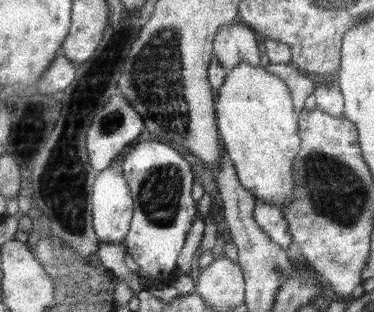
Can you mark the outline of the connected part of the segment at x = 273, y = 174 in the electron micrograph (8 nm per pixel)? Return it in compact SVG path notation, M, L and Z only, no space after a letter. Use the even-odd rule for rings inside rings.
M242 61L227 71L224 87L217 93L216 108L223 137L223 148L227 150L232 160L231 164L239 184L259 202L270 203L281 208L289 204L293 190L291 170L294 156L300 149L300 136L298 136L296 112L287 83L275 73L268 72L266 68L254 67Z

